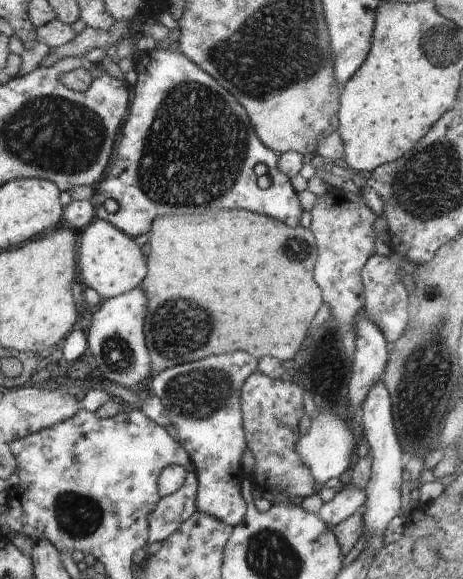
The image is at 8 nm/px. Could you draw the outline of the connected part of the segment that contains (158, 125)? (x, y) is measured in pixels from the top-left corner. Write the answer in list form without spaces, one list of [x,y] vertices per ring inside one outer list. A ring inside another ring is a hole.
[[[174,47],[163,49],[157,48],[145,51],[142,55],[135,56],[137,62],[134,64],[134,70],[137,72],[137,81],[133,88],[133,100],[129,105],[129,115],[123,128],[121,128],[121,138],[119,138],[119,148],[117,148],[117,162],[113,164],[112,168],[109,168],[107,172],[107,178],[100,180],[94,191],[92,202],[94,205],[95,219],[103,219],[109,224],[115,226],[115,228],[121,229],[121,232],[128,234],[131,238],[137,238],[141,234],[147,234],[150,232],[152,222],[157,217],[177,214],[201,214],[205,210],[223,210],[223,209],[245,209],[257,214],[262,214],[275,220],[283,222],[291,228],[299,226],[299,220],[303,210],[299,204],[297,193],[291,185],[291,181],[282,172],[277,170],[276,164],[278,161],[278,154],[275,154],[270,148],[267,148],[255,134],[250,123],[247,111],[239,104],[238,100],[235,100],[223,86],[219,86],[207,72],[202,68],[199,68],[187,55],[181,54],[175,50]],[[257,164],[265,164],[267,166],[269,178],[272,180],[269,188],[262,190],[257,185],[257,175],[253,171],[253,168]],[[105,200],[115,200],[119,205],[119,209],[115,213],[109,213],[103,207]]]

